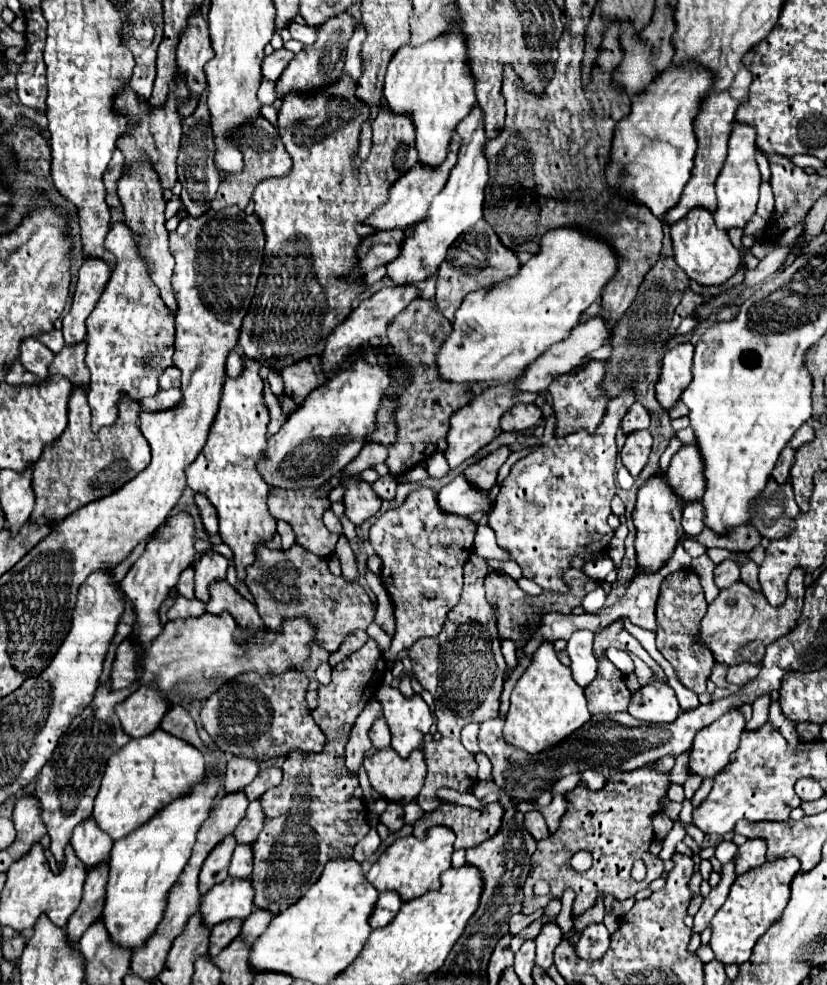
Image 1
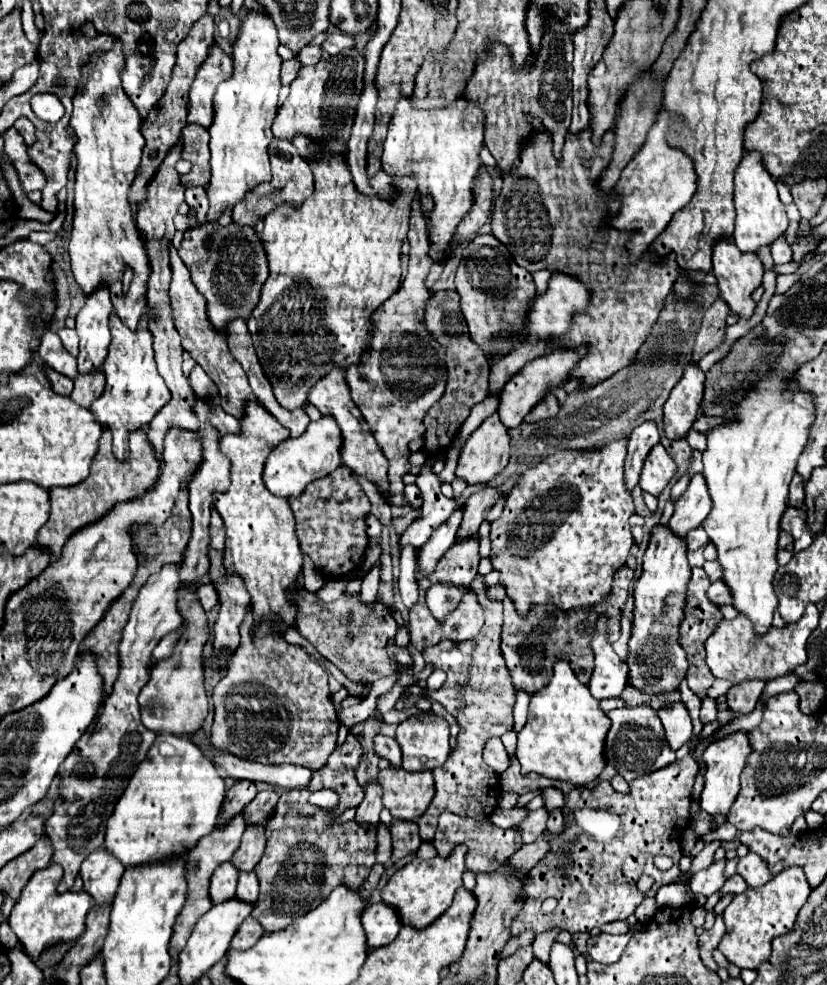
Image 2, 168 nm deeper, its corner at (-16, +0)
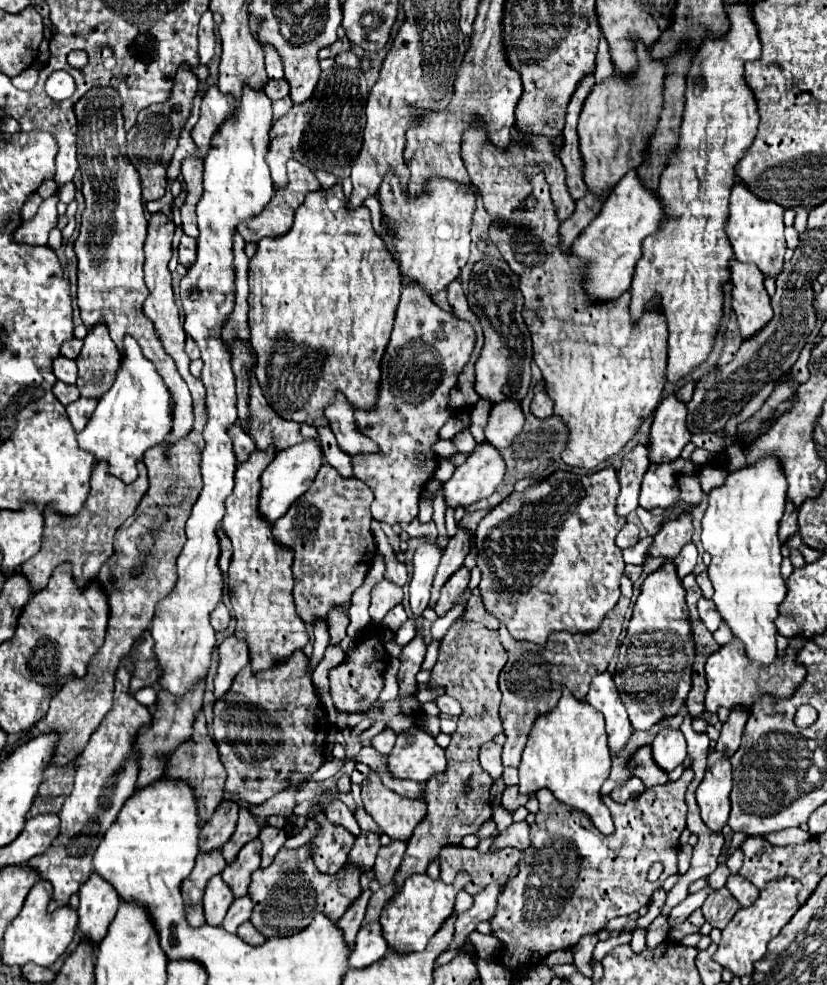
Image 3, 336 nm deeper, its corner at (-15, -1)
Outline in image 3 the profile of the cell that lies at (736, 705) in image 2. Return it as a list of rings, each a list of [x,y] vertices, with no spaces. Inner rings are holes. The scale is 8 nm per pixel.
[[[729,710],[729,718],[721,728],[721,736],[717,740],[717,750],[725,752],[725,754],[733,754],[739,748],[747,718],[749,718],[751,710]]]

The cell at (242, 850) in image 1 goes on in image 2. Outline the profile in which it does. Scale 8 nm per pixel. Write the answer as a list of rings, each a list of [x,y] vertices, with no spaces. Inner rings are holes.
[[[240,873],[238,879],[238,891],[236,891],[236,899],[244,901],[244,903],[256,903],[258,899],[258,881],[256,881],[256,873]]]

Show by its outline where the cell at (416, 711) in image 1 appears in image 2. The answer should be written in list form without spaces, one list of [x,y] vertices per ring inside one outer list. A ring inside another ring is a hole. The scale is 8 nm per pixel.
[[[434,715],[410,717],[396,729],[396,741],[402,749],[404,771],[432,771],[448,759],[448,723]]]

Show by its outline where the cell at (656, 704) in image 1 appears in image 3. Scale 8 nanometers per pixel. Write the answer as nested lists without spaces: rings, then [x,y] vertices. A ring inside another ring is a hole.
[[[665,726],[657,738],[653,740],[653,758],[655,762],[671,772],[675,766],[683,764],[687,756],[687,742],[685,742],[685,736],[679,728],[669,728]]]

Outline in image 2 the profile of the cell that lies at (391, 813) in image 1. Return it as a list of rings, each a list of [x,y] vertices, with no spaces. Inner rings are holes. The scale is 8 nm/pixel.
[[[394,821],[392,829],[392,861],[398,861],[410,853],[416,853],[420,847],[420,835],[416,833],[416,823]]]

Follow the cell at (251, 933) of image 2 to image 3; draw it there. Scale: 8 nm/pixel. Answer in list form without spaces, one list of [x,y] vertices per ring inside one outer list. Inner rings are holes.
[[[243,922],[237,930],[237,936],[251,946],[259,946],[265,942],[265,936],[259,930],[255,930],[255,926],[251,926],[251,922]]]

